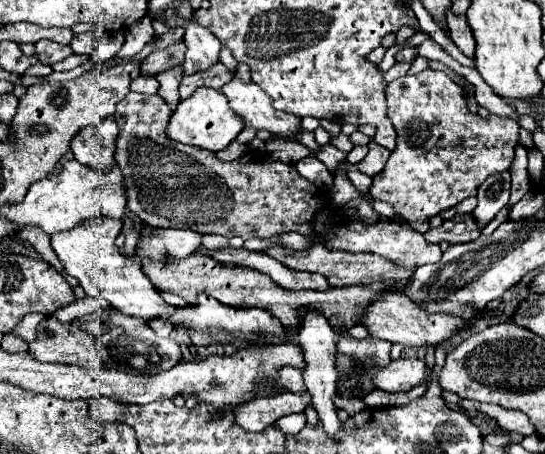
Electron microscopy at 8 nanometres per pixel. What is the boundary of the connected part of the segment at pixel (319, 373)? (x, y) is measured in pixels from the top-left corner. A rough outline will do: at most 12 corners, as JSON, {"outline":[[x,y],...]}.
{"outline":[[302,311],[296,331],[304,351],[304,385],[328,435],[340,419],[336,333],[316,311]]}

